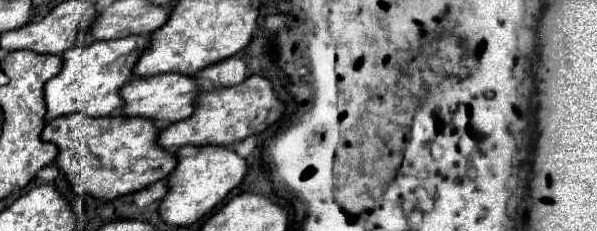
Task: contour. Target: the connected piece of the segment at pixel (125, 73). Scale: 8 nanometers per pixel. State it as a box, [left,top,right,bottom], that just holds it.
[45,36,151,120]

